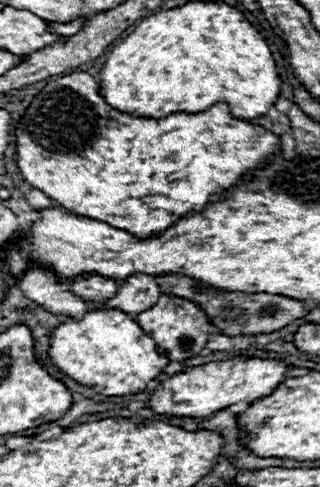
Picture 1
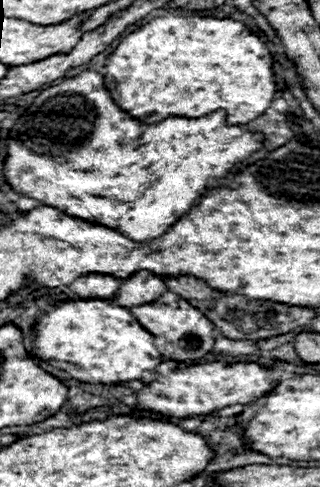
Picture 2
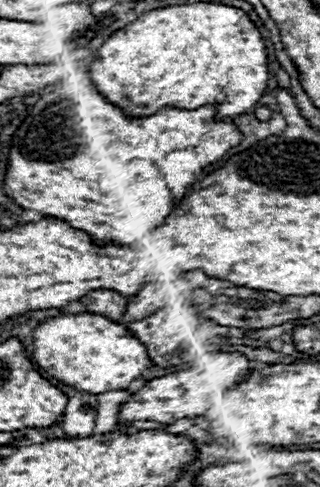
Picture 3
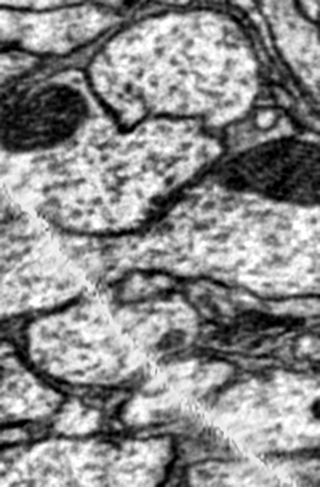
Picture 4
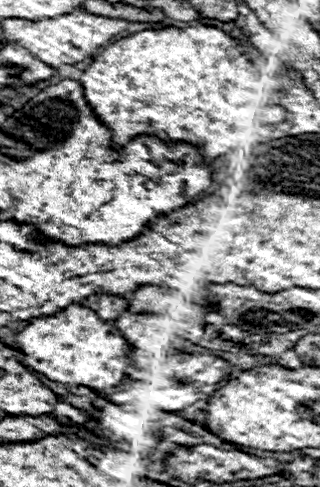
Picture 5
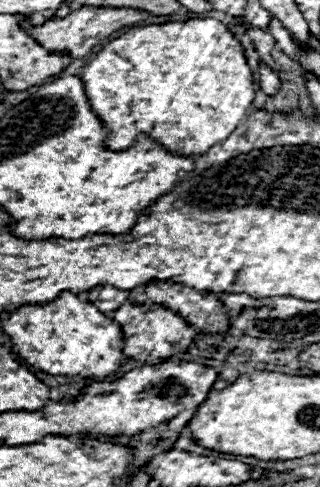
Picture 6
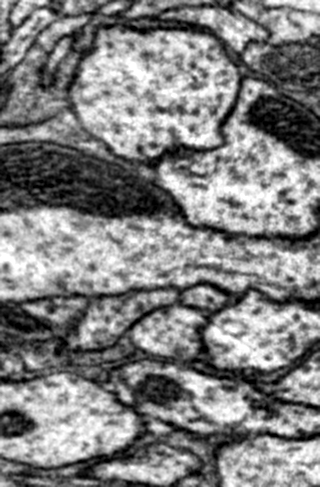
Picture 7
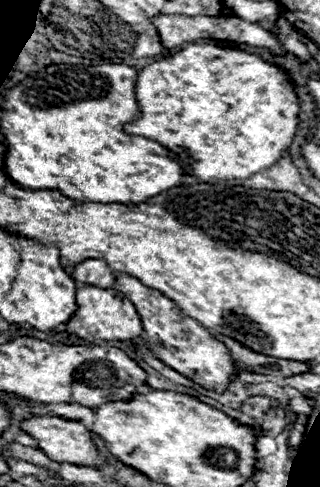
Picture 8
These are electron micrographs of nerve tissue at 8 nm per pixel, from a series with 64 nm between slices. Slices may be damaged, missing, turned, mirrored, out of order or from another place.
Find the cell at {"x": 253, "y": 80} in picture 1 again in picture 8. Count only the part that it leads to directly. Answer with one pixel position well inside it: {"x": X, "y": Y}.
{"x": 230, "y": 117}

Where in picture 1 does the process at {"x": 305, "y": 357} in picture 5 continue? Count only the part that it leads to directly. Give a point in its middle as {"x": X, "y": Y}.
{"x": 311, "y": 338}

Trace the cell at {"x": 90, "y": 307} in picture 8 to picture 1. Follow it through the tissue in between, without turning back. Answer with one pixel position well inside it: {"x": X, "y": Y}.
{"x": 175, "y": 324}

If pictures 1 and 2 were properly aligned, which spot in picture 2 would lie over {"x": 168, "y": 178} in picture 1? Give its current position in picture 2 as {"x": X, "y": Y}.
{"x": 167, "y": 176}

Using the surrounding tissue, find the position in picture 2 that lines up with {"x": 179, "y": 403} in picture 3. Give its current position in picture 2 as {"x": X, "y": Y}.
{"x": 180, "y": 401}

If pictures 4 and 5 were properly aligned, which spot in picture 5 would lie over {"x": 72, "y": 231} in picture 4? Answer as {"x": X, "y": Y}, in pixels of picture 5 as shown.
{"x": 77, "y": 241}

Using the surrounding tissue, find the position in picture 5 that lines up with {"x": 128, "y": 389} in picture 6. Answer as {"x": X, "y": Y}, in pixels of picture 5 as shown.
{"x": 127, "y": 399}

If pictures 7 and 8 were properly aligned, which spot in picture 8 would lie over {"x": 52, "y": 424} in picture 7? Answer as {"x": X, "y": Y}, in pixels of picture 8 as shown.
{"x": 193, "y": 448}

